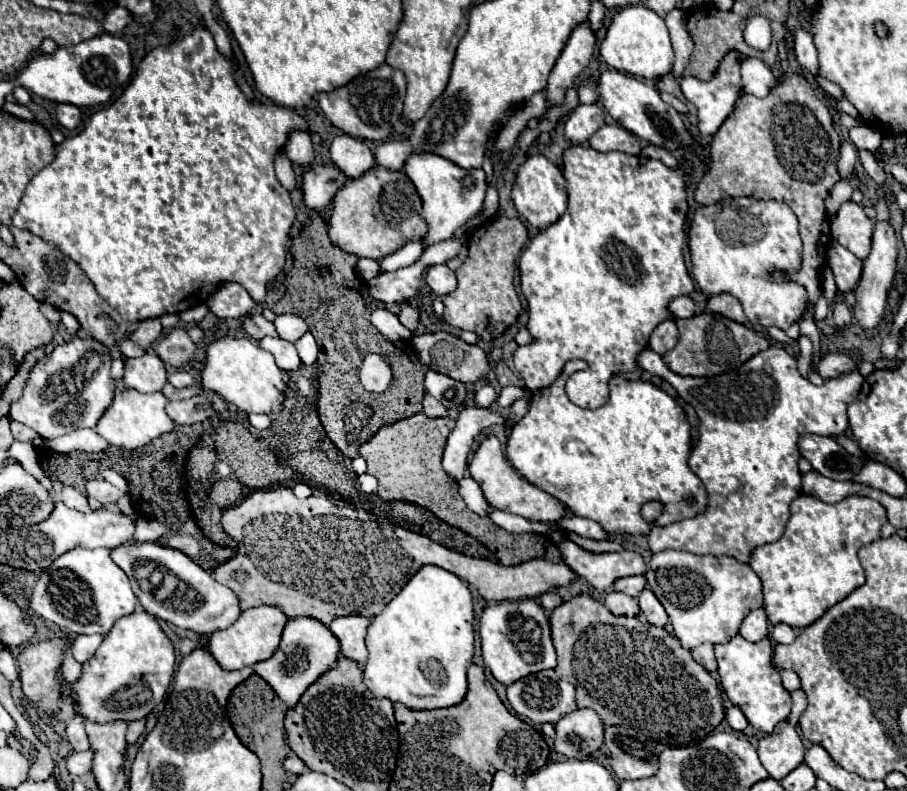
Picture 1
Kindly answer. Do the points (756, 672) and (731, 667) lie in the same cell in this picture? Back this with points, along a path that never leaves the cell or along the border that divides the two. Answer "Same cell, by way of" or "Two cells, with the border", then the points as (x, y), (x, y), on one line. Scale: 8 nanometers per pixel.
Same cell, by way of (732, 671)

